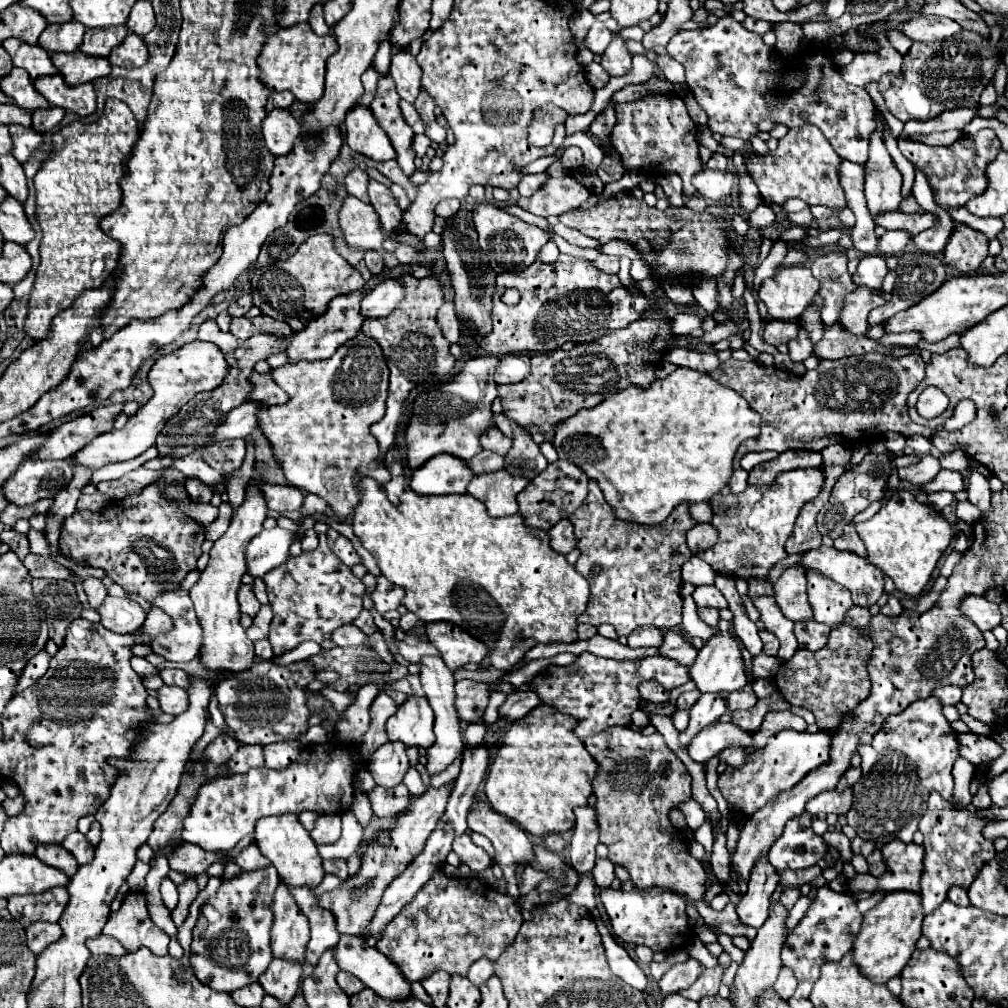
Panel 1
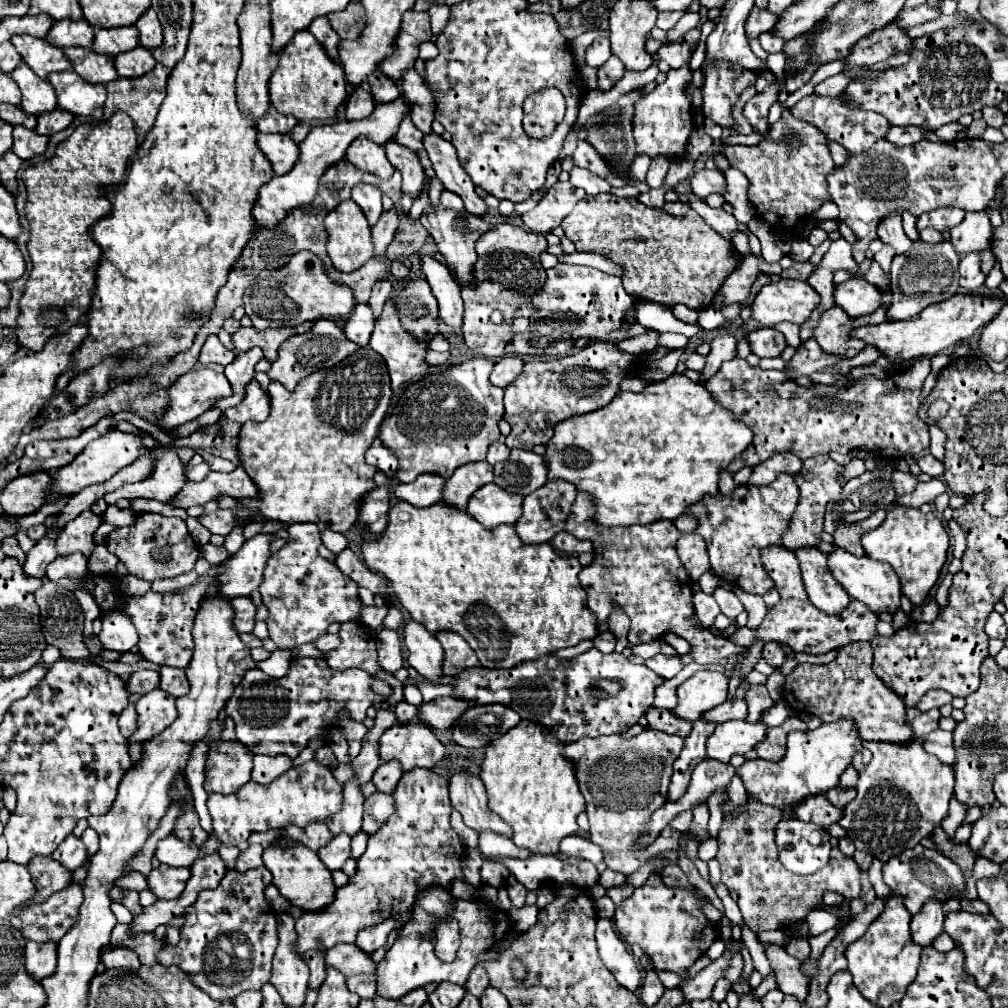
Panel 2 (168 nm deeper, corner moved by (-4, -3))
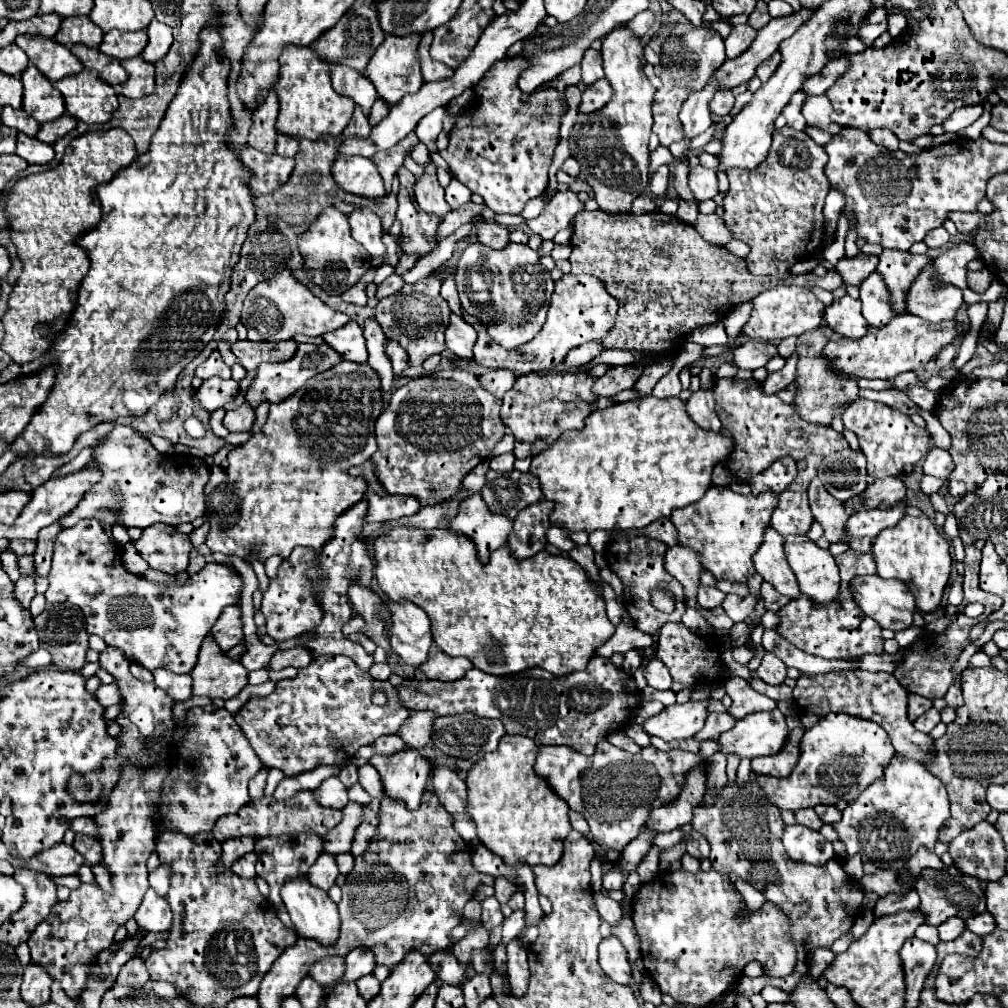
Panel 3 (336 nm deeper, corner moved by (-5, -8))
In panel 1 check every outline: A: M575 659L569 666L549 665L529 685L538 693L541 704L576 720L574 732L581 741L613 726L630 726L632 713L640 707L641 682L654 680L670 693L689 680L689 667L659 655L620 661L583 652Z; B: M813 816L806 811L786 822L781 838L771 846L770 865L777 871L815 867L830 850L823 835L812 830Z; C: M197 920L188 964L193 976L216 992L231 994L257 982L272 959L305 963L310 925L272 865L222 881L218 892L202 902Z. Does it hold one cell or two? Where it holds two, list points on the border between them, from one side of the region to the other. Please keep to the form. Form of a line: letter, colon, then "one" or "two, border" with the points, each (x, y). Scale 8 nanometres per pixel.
A: one
B: one
C: two, border (281, 881), (269, 901), (269, 910), (272, 914), (269, 946), (273, 958)

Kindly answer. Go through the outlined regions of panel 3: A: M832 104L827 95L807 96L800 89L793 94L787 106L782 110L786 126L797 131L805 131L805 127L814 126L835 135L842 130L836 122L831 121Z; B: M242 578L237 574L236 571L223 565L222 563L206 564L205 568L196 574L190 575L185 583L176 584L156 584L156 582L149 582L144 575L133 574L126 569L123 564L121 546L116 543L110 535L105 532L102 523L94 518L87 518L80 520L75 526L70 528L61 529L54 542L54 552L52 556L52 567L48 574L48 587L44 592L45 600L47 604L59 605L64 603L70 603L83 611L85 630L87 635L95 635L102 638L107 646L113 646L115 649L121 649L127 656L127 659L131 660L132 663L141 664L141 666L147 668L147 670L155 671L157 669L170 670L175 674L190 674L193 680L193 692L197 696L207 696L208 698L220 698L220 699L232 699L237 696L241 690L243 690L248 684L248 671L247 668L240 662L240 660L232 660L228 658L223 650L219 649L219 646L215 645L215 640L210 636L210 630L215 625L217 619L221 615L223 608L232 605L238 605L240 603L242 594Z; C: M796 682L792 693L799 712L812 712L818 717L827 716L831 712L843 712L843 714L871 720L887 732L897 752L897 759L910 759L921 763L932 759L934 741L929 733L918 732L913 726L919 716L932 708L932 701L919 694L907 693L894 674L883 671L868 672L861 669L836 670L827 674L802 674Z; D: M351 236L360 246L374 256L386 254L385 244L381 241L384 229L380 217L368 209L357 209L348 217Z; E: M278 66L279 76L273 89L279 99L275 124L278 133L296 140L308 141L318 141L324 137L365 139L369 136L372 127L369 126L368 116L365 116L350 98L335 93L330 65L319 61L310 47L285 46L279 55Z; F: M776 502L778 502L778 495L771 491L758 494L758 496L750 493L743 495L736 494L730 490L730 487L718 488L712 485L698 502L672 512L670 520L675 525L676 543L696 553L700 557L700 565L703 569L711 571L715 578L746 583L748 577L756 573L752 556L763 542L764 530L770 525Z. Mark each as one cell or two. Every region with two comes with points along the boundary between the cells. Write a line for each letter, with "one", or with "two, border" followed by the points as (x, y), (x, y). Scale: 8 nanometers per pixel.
A: two, border (808, 97), (801, 106), (801, 113), (807, 125)
B: two, border (209, 635), (202, 640), (197, 659), (190, 673)
C: two, border (908, 693), (906, 716), (912, 723)
D: one
E: two, border (356, 107), (342, 130), (342, 136)
F: one

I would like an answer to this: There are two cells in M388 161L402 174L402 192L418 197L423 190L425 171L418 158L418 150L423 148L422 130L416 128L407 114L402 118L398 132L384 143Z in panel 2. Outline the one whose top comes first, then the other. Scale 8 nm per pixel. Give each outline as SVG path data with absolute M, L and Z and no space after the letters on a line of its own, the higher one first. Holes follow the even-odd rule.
M410 114L402 118L398 132L395 134L395 139L398 143L414 150L414 152L418 152L418 150L423 148L422 130L416 128L416 125L410 118Z
M395 136L384 143L384 150L388 161L402 174L402 192L418 197L423 190L425 171L419 161L417 152L396 141Z

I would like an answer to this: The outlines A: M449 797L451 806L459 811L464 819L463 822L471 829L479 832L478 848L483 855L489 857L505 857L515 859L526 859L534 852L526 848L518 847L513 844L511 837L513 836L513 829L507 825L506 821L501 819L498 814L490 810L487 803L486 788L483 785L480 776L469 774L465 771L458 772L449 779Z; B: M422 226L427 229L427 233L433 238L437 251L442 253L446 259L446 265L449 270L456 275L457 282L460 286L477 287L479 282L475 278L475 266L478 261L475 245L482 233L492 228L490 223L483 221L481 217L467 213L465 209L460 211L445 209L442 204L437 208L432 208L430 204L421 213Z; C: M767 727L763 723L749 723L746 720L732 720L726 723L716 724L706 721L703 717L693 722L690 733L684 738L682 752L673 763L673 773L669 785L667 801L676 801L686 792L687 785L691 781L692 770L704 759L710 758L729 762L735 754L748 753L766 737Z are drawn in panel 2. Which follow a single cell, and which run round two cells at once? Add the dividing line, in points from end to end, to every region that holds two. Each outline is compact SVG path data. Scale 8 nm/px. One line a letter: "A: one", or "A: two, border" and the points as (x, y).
A: two, border (479, 832), (488, 829), (510, 839)
B: one
C: two, border (716, 724), (705, 740), (707, 757)

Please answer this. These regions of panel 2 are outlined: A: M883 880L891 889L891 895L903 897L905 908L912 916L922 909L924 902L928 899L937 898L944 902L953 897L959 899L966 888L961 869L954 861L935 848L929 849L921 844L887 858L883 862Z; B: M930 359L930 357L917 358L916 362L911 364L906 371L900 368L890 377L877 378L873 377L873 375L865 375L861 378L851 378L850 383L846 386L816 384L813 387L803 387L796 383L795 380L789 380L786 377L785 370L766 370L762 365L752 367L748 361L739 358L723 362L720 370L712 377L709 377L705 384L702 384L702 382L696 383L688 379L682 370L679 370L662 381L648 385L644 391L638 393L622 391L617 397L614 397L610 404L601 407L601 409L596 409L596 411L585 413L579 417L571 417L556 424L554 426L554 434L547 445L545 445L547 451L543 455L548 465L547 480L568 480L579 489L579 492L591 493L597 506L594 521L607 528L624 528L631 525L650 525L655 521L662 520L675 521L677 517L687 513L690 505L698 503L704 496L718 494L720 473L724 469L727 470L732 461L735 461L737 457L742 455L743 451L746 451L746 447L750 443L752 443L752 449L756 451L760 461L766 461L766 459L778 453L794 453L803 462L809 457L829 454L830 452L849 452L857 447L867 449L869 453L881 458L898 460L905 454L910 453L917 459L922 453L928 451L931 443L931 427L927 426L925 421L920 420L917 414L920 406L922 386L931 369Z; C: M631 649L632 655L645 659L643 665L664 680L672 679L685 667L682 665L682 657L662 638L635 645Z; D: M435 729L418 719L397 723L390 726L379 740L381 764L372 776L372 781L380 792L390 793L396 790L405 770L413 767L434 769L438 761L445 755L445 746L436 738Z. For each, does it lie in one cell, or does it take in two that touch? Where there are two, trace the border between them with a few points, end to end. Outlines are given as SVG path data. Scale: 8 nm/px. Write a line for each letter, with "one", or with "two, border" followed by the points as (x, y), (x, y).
A: one
B: two, border (704, 384), (703, 386), (715, 398), (751, 430), (753, 434), (752, 442)
C: two, border (675, 654), (657, 652), (645, 659)
D: two, border (381, 762), (396, 759), (404, 770)

